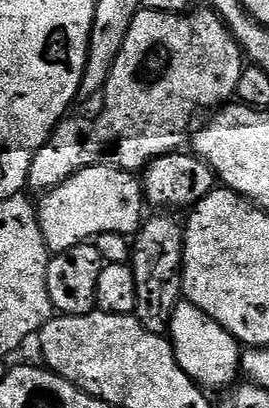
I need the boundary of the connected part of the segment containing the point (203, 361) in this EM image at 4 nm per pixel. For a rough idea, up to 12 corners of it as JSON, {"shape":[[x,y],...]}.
{"shape":[[191,302],[173,312],[177,364],[204,391],[241,374],[240,343]]}

